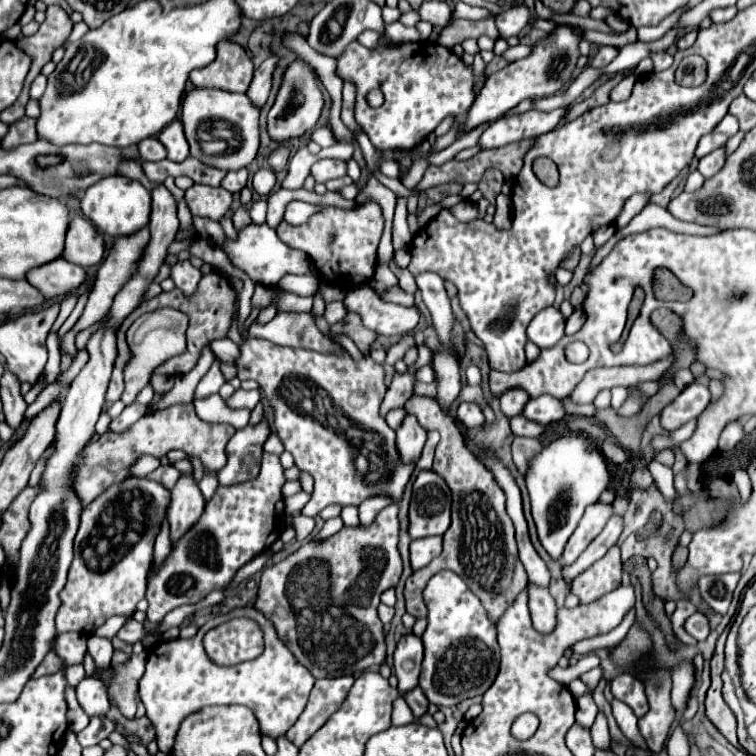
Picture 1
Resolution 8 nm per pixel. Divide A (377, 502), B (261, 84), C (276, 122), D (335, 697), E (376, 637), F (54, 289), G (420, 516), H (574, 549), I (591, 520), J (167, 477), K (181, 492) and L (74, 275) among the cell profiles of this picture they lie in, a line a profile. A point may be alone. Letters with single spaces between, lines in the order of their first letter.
A
B
C
D
E
F L
G
H I
J
K

